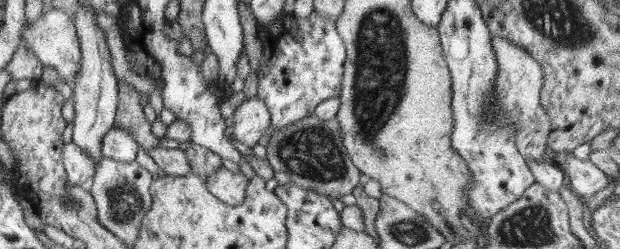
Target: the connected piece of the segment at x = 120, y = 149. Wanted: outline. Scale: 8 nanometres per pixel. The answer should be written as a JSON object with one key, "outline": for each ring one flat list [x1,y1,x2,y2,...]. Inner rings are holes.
{"outline":[[115,123,115,126,103,138,102,154,106,158,118,162,132,162,136,160,136,154,138,154,140,147,127,130,119,128]]}

